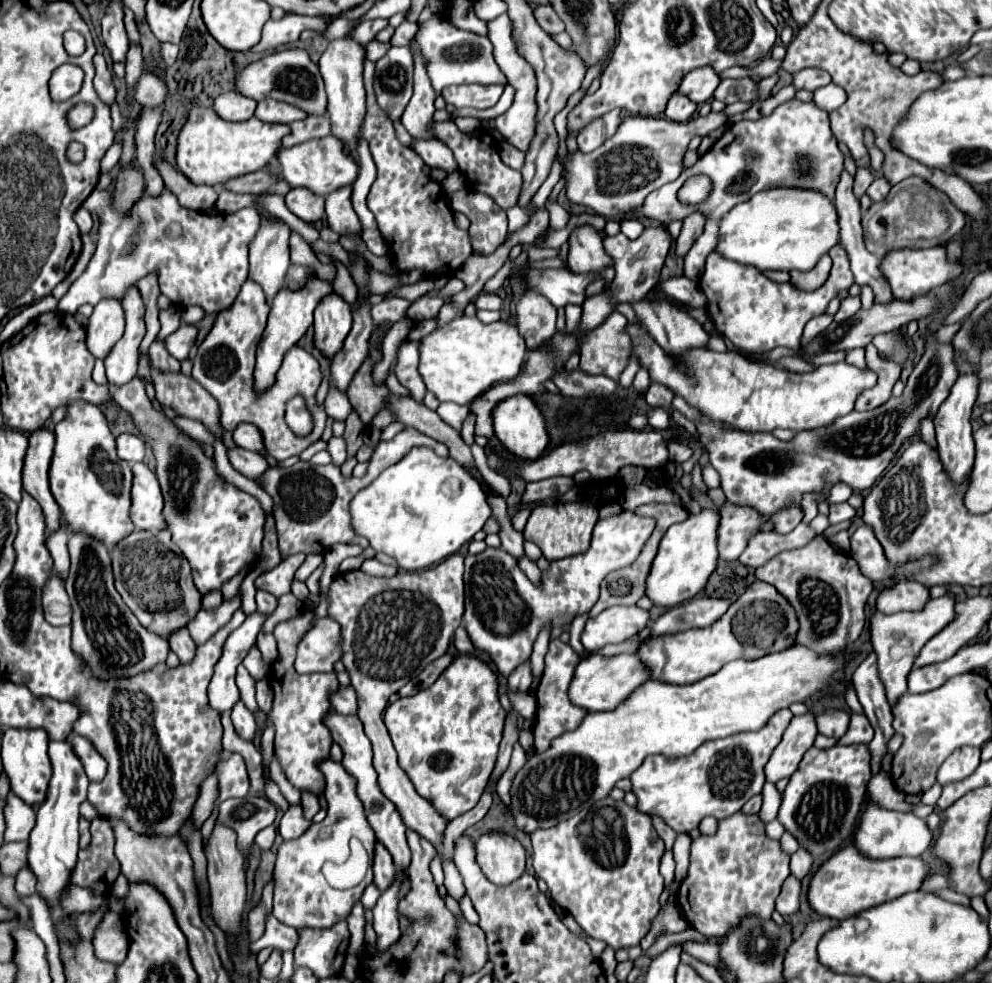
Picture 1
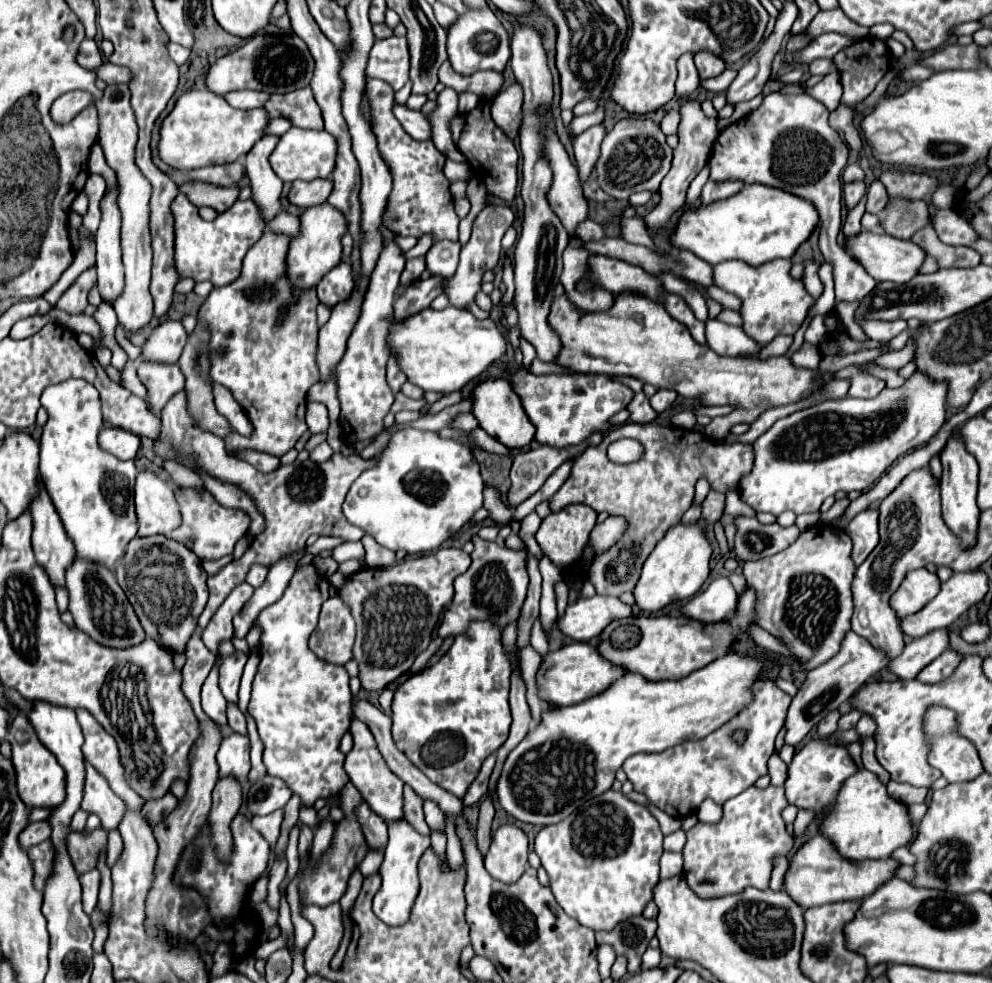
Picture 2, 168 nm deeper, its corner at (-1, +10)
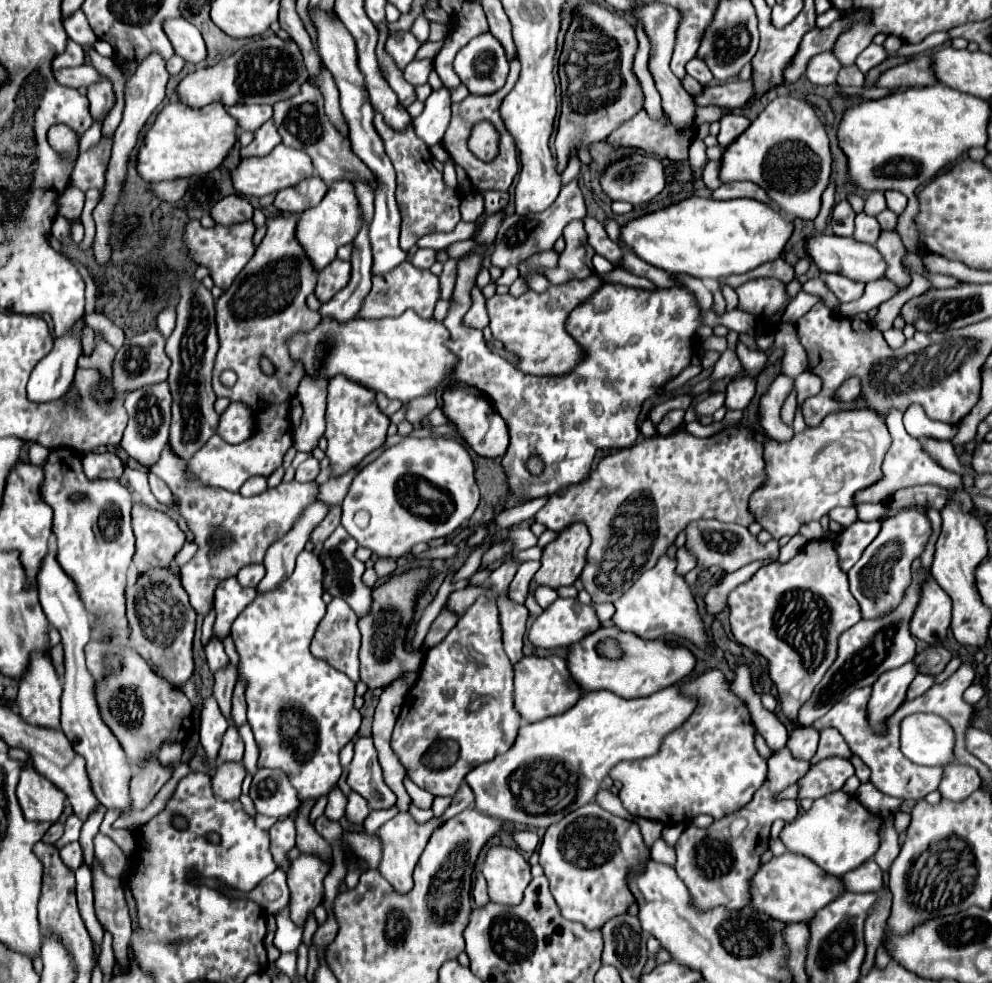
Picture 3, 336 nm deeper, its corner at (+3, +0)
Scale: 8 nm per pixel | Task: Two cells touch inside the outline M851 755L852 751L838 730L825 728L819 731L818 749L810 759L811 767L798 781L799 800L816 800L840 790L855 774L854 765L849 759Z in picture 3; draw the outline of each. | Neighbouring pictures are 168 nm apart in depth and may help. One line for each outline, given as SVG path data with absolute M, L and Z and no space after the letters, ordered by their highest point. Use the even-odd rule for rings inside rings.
M825 728L819 731L818 749L815 750L814 756L810 759L810 765L815 766L817 762L832 756L849 759L851 755L853 753L850 751L849 746L846 745L842 734L834 728Z
M832 756L817 762L798 781L798 785L800 785L799 800L803 800L803 798L816 800L834 793L834 791L840 790L848 778L854 774L855 768L850 759Z

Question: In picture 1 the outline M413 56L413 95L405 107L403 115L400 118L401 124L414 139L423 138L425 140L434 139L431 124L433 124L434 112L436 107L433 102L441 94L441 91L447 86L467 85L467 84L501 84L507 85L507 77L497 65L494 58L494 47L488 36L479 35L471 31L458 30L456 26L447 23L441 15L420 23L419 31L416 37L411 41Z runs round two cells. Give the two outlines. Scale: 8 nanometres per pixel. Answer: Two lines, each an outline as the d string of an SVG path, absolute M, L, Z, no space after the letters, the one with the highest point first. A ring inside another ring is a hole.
M435 15L430 20L420 23L419 31L411 41L410 47L418 49L422 57L425 57L426 73L437 95L440 95L444 88L452 85L507 85L507 77L497 65L493 43L488 36L458 30L456 26L442 19L441 15Z
M412 49L413 56L413 95L409 100L408 106L405 107L403 115L400 118L401 124L406 128L407 132L413 136L414 139L423 138L425 140L434 139L432 131L430 131L431 124L433 124L434 112L436 107L433 102L438 97L436 90L431 85L430 78L426 73L426 59L422 57L418 49Z

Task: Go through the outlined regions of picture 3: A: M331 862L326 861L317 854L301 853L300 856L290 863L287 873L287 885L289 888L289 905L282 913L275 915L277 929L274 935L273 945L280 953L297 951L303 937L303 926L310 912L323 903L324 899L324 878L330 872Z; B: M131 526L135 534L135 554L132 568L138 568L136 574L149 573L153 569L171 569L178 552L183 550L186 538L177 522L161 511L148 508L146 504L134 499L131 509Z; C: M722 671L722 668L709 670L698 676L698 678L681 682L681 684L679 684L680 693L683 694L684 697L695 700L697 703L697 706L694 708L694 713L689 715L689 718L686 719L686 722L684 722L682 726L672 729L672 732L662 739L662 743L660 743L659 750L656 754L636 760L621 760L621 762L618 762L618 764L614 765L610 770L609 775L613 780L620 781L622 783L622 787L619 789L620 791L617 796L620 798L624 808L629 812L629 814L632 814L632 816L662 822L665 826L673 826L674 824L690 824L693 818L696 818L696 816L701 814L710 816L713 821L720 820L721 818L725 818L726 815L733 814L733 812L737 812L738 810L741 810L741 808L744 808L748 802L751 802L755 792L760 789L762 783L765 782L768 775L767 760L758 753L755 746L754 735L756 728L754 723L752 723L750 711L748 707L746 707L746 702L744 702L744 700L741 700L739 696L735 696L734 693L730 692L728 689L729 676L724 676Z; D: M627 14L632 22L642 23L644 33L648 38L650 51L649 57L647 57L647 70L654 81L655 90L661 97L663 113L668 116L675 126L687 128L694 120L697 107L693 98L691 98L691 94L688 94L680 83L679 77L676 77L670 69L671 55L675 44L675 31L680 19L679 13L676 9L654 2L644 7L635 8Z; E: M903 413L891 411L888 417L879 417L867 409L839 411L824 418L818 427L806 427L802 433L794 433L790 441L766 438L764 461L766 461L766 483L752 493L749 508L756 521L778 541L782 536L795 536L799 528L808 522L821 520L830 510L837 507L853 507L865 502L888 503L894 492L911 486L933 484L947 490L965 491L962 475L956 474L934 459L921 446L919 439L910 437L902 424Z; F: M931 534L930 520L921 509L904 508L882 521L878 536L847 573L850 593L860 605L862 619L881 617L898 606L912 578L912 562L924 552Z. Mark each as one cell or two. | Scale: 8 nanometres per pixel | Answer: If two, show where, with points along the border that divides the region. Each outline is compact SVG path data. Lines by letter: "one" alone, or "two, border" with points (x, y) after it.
A: two, border (288, 906), (289, 917), (302, 927)
B: one
C: one
D: one
E: two, border (885, 419), (890, 443), (882, 458), (880, 477), (853, 495), (854, 504)
F: one

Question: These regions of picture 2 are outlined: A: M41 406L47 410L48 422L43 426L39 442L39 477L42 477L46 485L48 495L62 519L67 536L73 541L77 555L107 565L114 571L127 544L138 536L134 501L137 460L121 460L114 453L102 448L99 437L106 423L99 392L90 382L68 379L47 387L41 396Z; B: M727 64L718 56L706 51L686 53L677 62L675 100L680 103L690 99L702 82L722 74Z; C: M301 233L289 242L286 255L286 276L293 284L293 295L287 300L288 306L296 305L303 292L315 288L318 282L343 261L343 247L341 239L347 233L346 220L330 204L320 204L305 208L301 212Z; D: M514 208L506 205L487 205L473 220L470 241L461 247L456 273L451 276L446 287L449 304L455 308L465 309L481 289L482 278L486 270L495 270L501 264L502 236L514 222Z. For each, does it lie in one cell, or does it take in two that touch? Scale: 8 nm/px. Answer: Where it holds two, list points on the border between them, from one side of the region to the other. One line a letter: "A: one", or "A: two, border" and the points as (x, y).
A: one
B: two, border (693, 54), (693, 63), (701, 82)
C: one
D: one

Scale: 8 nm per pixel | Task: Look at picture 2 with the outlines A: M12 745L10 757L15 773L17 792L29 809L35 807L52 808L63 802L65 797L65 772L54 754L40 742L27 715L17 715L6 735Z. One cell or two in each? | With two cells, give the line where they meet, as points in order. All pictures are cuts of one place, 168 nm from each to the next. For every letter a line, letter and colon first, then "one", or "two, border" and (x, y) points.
A: one

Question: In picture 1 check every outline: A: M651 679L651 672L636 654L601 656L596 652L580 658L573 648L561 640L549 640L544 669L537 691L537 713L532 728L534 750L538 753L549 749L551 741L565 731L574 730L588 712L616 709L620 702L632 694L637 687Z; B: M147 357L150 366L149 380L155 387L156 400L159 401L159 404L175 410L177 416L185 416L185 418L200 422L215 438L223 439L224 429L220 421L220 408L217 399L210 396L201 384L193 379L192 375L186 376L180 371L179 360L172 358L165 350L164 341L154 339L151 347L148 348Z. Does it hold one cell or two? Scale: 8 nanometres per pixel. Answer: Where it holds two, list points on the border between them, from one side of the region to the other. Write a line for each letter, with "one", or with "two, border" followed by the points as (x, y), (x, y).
A: two, border (582, 659), (574, 667), (566, 693), (574, 705), (582, 707), (587, 712)
B: two, border (150, 369), (171, 372), (179, 371)

